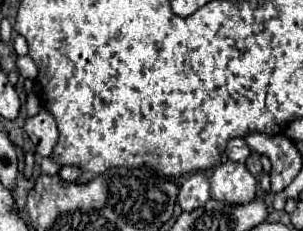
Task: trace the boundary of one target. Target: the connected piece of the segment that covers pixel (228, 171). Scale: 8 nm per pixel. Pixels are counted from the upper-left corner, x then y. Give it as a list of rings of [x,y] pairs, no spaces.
[[[227,161],[219,165],[209,181],[211,181],[211,197],[217,201],[243,205],[255,199],[257,181],[241,163]]]

